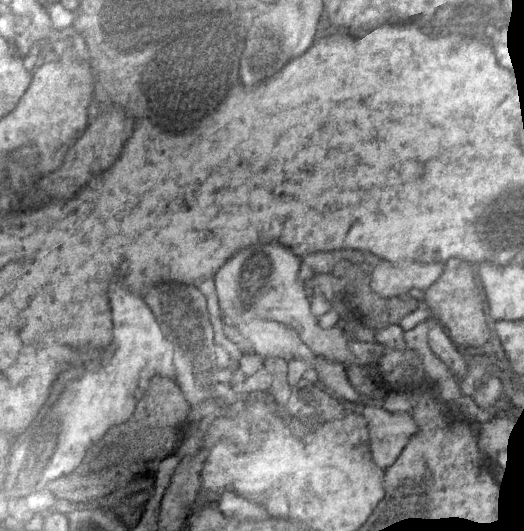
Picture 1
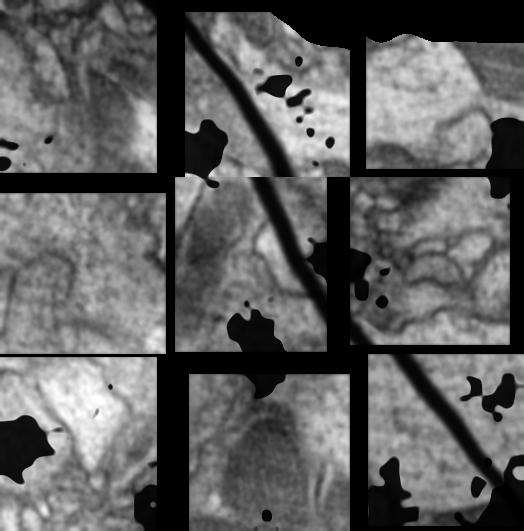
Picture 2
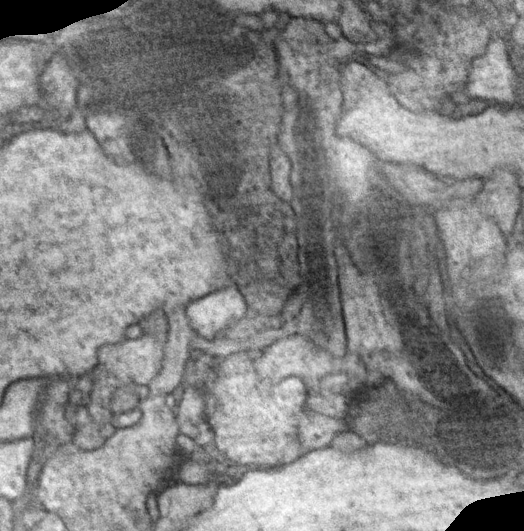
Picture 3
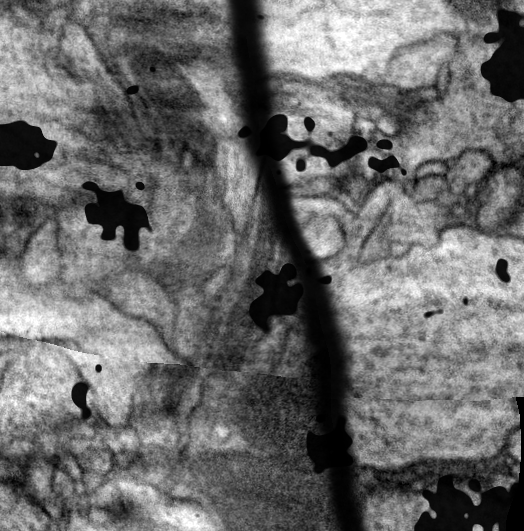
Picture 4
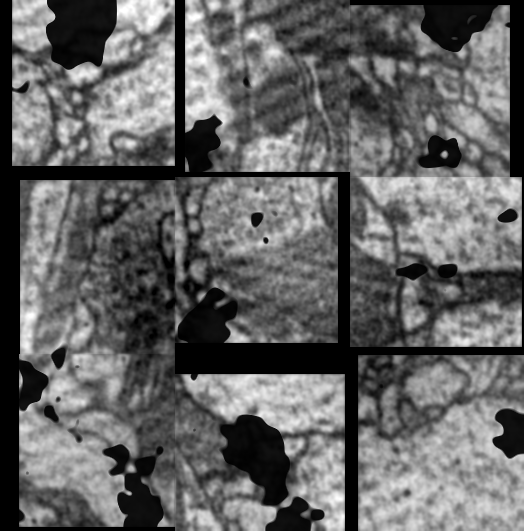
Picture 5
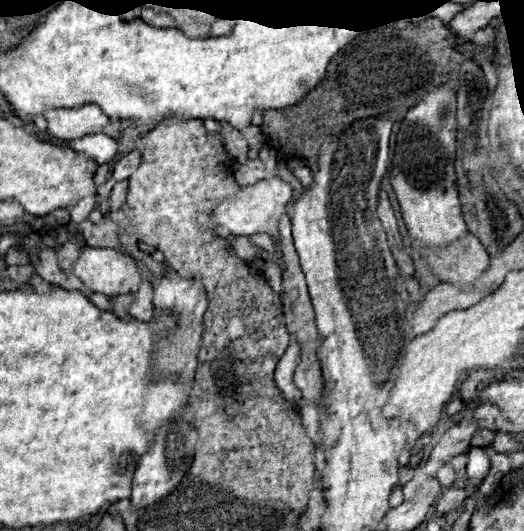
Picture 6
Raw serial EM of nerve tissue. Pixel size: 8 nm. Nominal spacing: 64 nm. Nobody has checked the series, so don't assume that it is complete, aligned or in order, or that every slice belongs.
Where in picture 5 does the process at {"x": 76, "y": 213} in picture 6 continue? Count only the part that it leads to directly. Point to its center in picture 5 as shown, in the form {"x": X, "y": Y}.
{"x": 66, "y": 128}

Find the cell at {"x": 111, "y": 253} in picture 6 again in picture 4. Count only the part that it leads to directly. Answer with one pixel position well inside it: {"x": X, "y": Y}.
{"x": 421, "y": 224}

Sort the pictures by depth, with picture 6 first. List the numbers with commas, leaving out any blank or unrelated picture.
6, 5, 3, 4, 2, 1

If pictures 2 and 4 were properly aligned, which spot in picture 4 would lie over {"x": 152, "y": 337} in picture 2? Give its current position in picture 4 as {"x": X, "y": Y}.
{"x": 213, "y": 281}

